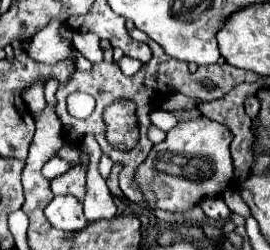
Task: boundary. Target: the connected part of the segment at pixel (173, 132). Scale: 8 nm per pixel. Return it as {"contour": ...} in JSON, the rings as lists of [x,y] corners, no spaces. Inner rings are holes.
{"contour":[[[209,118],[177,122],[177,126],[167,132],[167,138],[155,144],[143,164],[137,166],[135,182],[139,182],[139,190],[145,194],[145,204],[151,210],[189,212],[205,196],[221,196],[234,181],[230,153],[232,140],[233,135],[227,126]],[[155,174],[161,174],[161,180],[153,182]]]}

